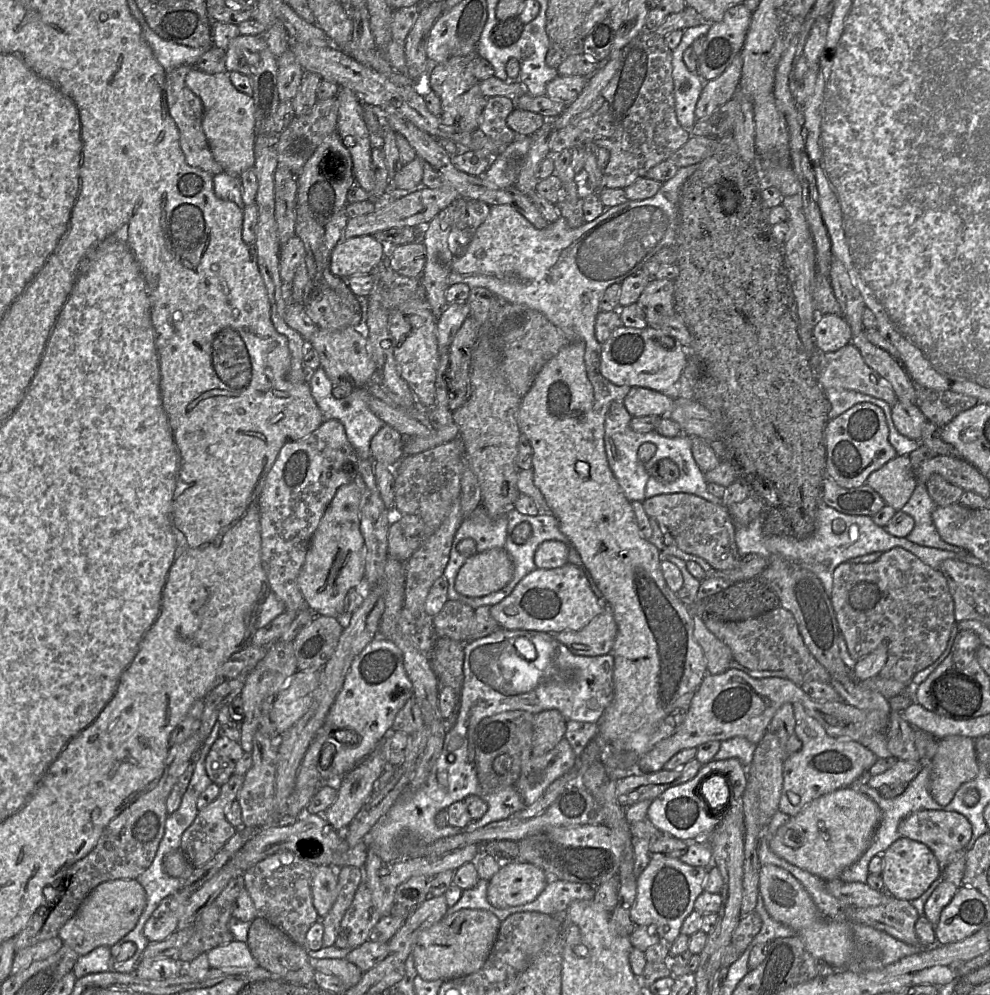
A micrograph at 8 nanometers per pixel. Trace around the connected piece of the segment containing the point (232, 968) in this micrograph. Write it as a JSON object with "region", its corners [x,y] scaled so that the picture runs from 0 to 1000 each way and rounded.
{"region":[[[233,946],[212,955],[209,962],[213,973],[233,980],[252,977],[262,972],[249,947]]]}

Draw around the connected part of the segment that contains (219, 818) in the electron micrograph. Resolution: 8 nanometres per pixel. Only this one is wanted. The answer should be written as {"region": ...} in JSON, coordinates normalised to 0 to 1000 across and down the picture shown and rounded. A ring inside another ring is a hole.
{"region":[[[235,778],[232,783],[222,790],[222,797],[218,803],[203,814],[193,829],[185,836],[182,853],[196,872],[202,872],[210,867],[226,848],[237,838],[235,831],[227,821],[227,811],[239,803],[241,794],[246,786],[246,779]]]}

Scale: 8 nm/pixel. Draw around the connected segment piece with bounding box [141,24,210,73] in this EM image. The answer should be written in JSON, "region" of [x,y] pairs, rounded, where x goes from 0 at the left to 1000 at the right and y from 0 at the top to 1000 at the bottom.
{"region":[[[143,24],[143,35],[154,48],[156,56],[169,73],[183,65],[196,65],[212,48],[196,48],[167,40],[149,24]]]}

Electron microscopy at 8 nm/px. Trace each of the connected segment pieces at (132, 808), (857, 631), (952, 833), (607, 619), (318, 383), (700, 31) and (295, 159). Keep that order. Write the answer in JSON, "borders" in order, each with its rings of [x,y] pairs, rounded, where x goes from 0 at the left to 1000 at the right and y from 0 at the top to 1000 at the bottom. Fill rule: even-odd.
{"borders":[[[[200,738],[173,749],[160,787],[127,811],[108,830],[97,850],[85,862],[43,894],[44,908],[27,931],[14,943],[15,958],[41,946],[59,942],[63,931],[73,923],[90,897],[100,888],[119,883],[138,883],[153,869],[167,837],[168,803],[180,780],[195,765],[203,751]]],[[[910,550],[892,555],[887,563],[880,566],[846,568],[841,574],[838,604],[860,661],[867,664],[888,648],[895,647],[897,659],[887,679],[912,686],[919,686],[926,675],[942,667],[953,657],[962,632],[967,628],[963,601],[953,577]]],[[[929,814],[908,827],[907,837],[935,849],[952,875],[963,857],[975,853],[982,831],[975,820],[964,815]]],[[[613,604],[608,605],[610,615],[584,634],[568,634],[561,641],[586,659],[607,659],[615,657],[623,639],[623,627]]],[[[325,369],[312,375],[311,384],[313,386],[314,396],[324,412],[328,423],[335,421],[343,423],[347,428],[352,442],[359,450],[362,458],[376,461],[374,452],[375,441],[388,427],[390,427],[390,425],[374,412],[371,402],[375,397],[367,389],[358,391],[353,398],[346,401],[339,401],[335,397],[336,386]]],[[[711,23],[694,28],[686,45],[679,50],[682,113],[686,125],[693,131],[698,131],[704,122],[702,109],[712,81],[704,72],[695,70],[690,61],[690,55],[702,40],[714,34],[717,25],[717,23]]],[[[339,97],[320,101],[311,114],[298,117],[282,137],[280,144],[281,163],[300,176],[327,139],[340,133],[340,125],[341,102]]]]}

